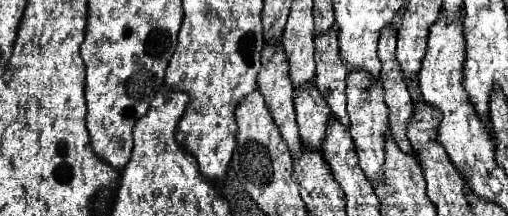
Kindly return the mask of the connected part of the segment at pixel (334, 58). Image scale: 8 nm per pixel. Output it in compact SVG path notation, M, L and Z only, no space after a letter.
M338 26L316 36L316 88L324 94L332 114L348 128L346 114L346 64L338 54Z

